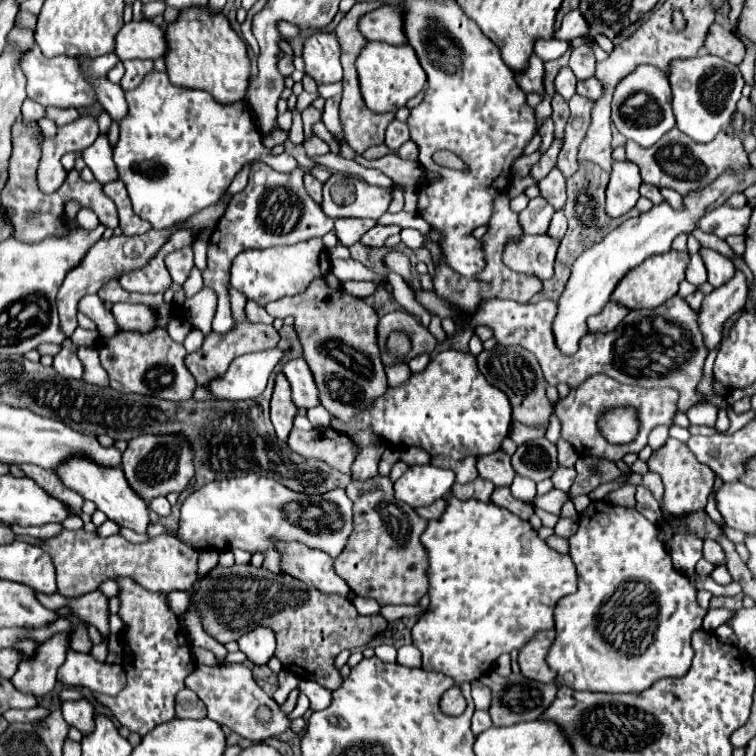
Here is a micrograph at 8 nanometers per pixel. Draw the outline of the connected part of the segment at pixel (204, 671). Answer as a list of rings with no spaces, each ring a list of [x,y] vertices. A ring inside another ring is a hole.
[[[223,664],[223,666],[197,666],[187,678],[185,678],[185,686],[189,690],[193,690],[207,706],[207,718],[215,720],[221,726],[229,726],[231,730],[235,730],[237,734],[241,734],[243,738],[255,740],[255,742],[263,742],[271,736],[277,736],[285,730],[289,730],[291,720],[289,714],[285,714],[281,710],[281,706],[267,696],[257,682],[251,676],[251,670],[243,664]],[[259,706],[269,706],[273,716],[269,722],[259,722],[255,718],[255,710]]]

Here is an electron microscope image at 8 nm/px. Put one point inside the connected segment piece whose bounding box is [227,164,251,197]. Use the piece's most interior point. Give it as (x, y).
(240, 181)

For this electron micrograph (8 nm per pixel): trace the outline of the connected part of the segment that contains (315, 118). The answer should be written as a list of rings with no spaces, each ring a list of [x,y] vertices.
[[[307,106],[307,108],[303,110],[305,138],[311,138],[311,136],[313,136],[313,126],[315,126],[317,122],[321,122],[321,116],[323,116],[323,112],[321,112],[321,110],[317,110],[315,106]]]

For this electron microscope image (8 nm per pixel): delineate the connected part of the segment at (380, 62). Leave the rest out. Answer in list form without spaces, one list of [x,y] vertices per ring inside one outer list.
[[[369,42],[363,52],[359,54],[357,62],[361,94],[369,110],[383,114],[383,112],[397,112],[397,108],[405,106],[407,100],[423,92],[425,88],[425,70],[421,68],[417,54],[411,46],[393,46],[385,42]]]

